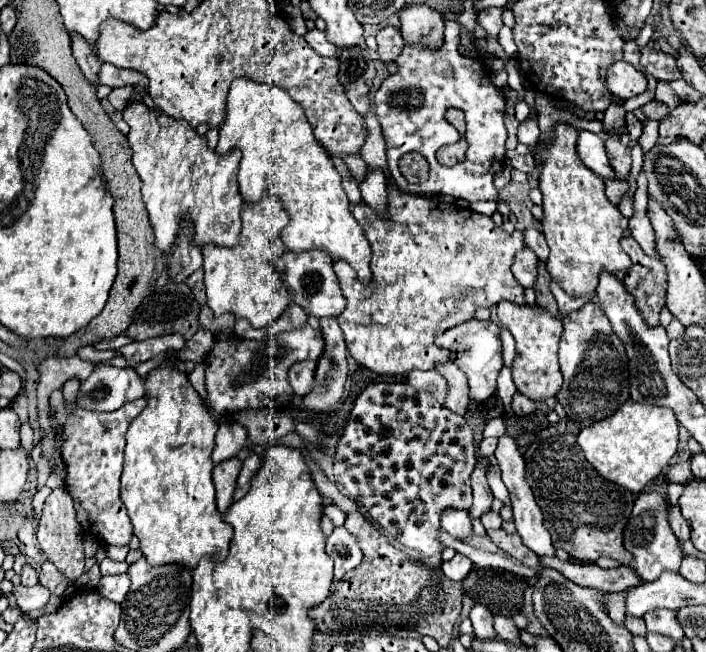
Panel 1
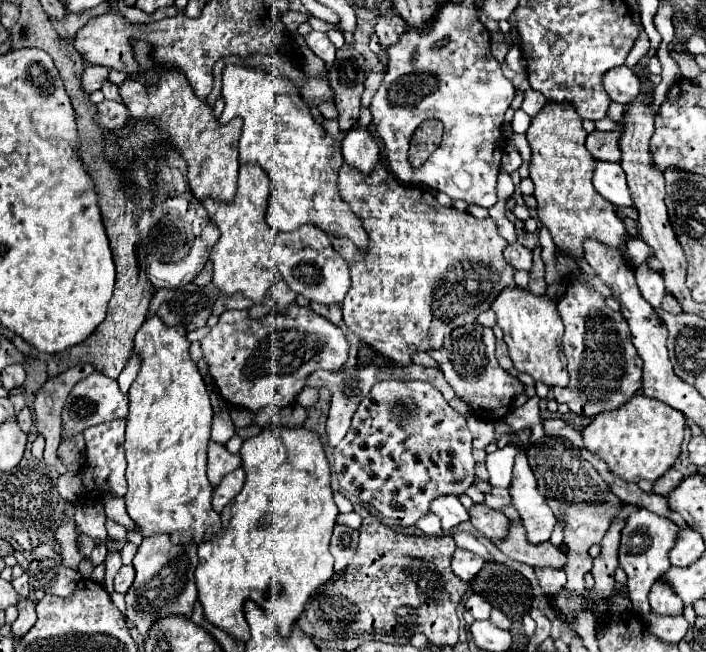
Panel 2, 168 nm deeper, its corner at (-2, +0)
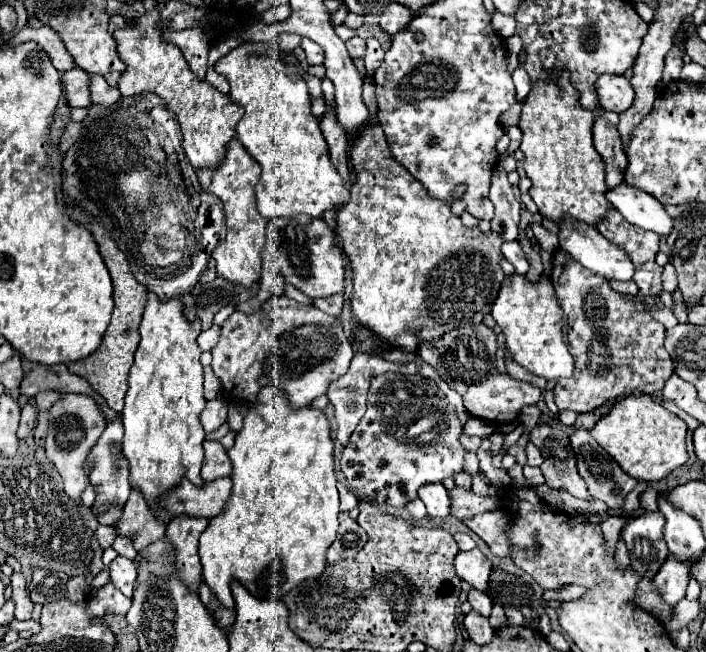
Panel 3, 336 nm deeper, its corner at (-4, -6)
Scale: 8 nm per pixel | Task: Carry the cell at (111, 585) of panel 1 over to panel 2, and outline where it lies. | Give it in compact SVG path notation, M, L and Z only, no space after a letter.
M122 565L120 571L114 577L114 591L126 593L130 589L132 581L134 581L134 567L132 565Z

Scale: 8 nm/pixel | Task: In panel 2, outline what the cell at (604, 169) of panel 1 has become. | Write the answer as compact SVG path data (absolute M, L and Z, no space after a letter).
M596 161L594 187L614 207L634 207L630 189L626 185L626 173L622 173L622 167L618 163L614 165L614 163Z

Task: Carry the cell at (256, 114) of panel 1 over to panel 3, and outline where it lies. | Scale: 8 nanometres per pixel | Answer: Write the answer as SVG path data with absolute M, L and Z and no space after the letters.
M248 45L232 49L226 57L222 57L214 65L214 69L228 79L230 99L236 105L242 105L246 111L244 119L236 127L236 137L262 167L262 177L260 183L256 185L256 201L260 215L266 221L272 221L274 217L294 217L298 213L322 217L326 211L336 211L338 207L336 199L348 199L348 191L344 189L344 181L330 159L328 143L322 137L320 125L310 113L308 87L296 73L296 69L288 67L282 59L256 55Z

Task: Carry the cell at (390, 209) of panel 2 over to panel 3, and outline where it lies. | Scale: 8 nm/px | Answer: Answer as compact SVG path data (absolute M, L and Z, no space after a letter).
M380 125L374 127L366 127L358 133L356 143L352 145L352 155L350 155L350 165L356 173L356 181L352 183L350 191L352 191L352 199L340 207L338 211L338 229L336 235L342 241L342 251L350 263L352 269L352 295L350 295L350 307L352 307L352 321L358 323L360 327L372 331L376 337L384 339L386 343L390 343L394 349L404 351L404 353L416 353L418 351L418 343L420 341L436 341L442 339L444 333L448 333L450 329L462 327L466 325L480 325L482 317L486 313L490 313L498 291L504 283L504 271L500 267L500 245L502 239L500 235L496 235L496 231L490 233L482 233L478 227L464 227L460 223L460 217L450 213L450 207L446 203L440 203L438 199L432 199L428 195L428 191L424 191L424 187L420 187L420 183L416 183L416 179L412 179L412 175L408 175L408 171L404 171L404 167L400 163L396 163L396 159L392 157L392 153L388 151L388 143L384 139L384 133L380 131Z

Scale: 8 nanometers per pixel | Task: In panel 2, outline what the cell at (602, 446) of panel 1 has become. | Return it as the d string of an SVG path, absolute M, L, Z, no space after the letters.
M638 393L626 405L622 405L622 409L612 409L610 413L600 413L594 417L592 423L584 427L582 437L584 445L604 459L616 477L638 483L642 479L656 481L674 465L680 455L684 429L686 423L680 411Z

